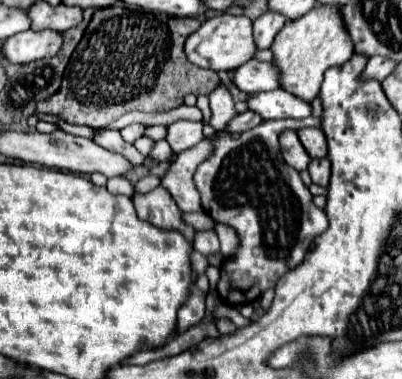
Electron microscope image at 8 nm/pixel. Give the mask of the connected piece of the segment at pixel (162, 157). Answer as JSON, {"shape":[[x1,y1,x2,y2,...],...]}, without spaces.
{"shape":[[166,140,156,142,155,146,148,155,151,159,157,162,164,162,173,154,172,149]]}

